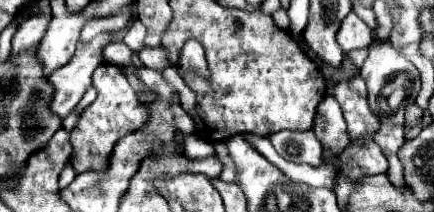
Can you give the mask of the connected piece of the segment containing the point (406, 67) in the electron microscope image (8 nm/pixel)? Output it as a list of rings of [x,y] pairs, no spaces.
[[[389,42],[385,44],[371,44],[369,48],[369,58],[365,60],[365,64],[361,66],[361,78],[367,84],[367,98],[369,98],[369,108],[373,110],[373,114],[381,120],[381,122],[399,122],[397,114],[399,110],[383,110],[381,108],[381,90],[387,82],[391,82],[395,76],[399,74],[409,74],[413,78],[417,78],[417,70],[415,66],[403,56],[399,54]]]

